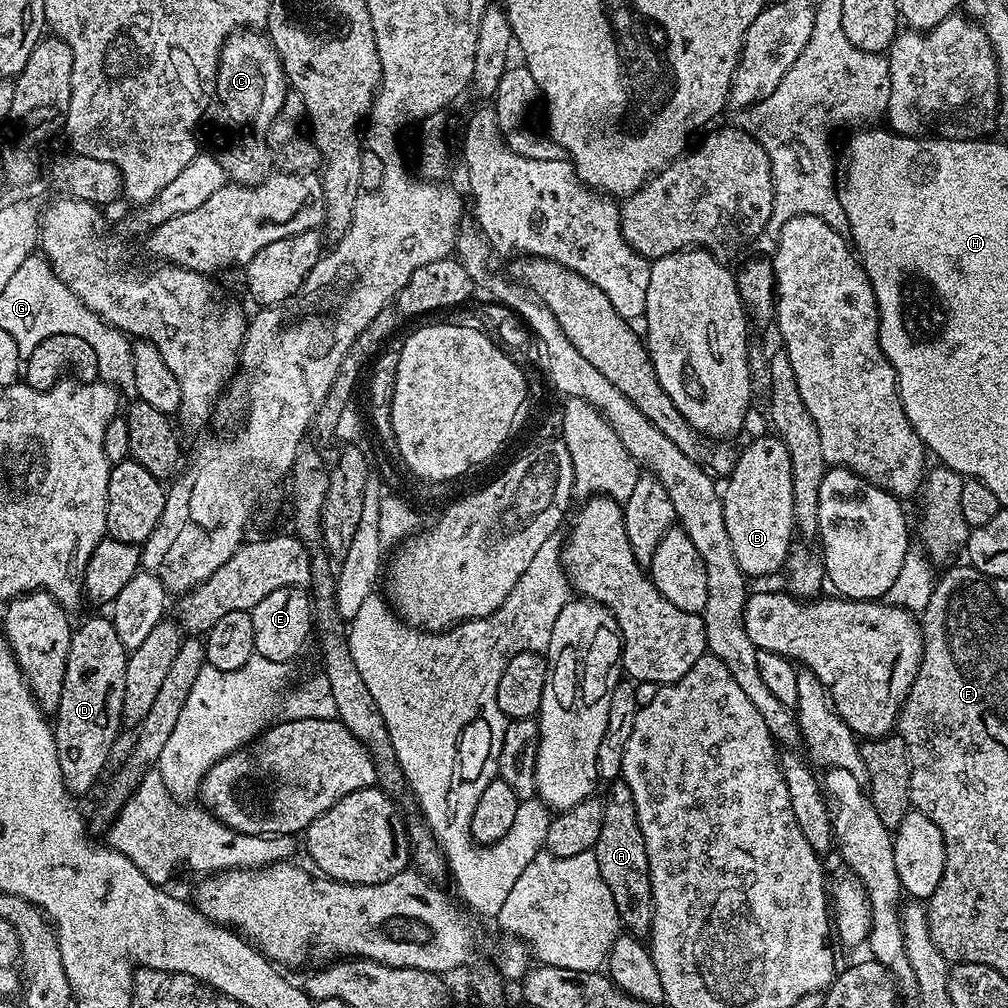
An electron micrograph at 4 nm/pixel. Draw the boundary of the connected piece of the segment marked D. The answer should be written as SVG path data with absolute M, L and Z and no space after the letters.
M109 617L90 618L73 629L66 660L66 673L62 682L62 694L59 695L59 706L54 713L53 725L55 748L58 750L63 782L73 797L81 798L80 796L88 793L111 759L112 748L122 730L120 724L123 725L124 722L127 661L128 650L118 640L118 632Z

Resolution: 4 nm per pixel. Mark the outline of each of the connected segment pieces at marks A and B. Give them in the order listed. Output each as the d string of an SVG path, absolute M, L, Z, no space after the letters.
M622 778L609 783L607 794L603 797L602 827L598 834L598 842L595 843L593 852L596 856L598 869L610 893L617 903L620 923L631 935L644 938L652 930L652 887L649 882L649 859L646 858L645 840L642 838L641 828L638 826L637 810L634 805L634 796L630 788L626 786Z
M775 434L760 436L757 440L752 440L743 449L739 449L734 470L726 477L725 488L722 488L722 499L724 501L724 517L726 518L726 534L730 534L730 546L734 546L734 558L738 558L738 566L744 572L745 577L752 576L772 576L776 571L783 569L788 562L788 553L794 547L794 529L796 523L792 515L794 514L794 482L792 481L792 471L790 470L790 450L786 448L780 437Z

